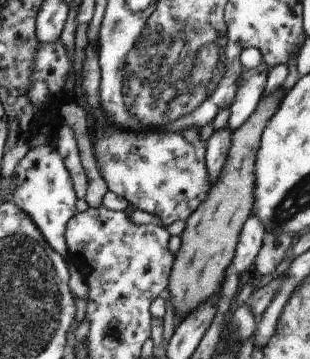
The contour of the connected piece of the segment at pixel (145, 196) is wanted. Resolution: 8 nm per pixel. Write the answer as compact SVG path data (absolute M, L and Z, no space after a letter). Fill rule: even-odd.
M97 36L95 43L88 44L85 49L81 70L81 92L85 93L85 101L90 106L89 112L93 117L93 152L100 175L110 191L125 198L128 205L157 216L165 226L176 220L186 222L209 198L209 192L213 188L206 162L207 143L202 140L198 129L184 129L178 132L145 129L135 131L111 123L102 108L103 76L98 40Z

